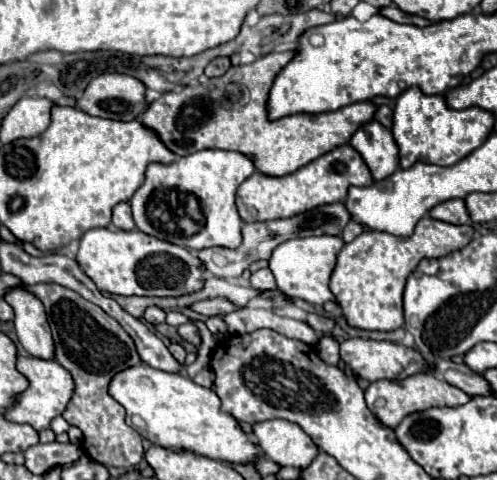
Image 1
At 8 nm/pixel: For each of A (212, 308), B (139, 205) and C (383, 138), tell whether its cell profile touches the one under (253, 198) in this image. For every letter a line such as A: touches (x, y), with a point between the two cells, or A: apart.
A: apart
B: touches (235, 196)
C: touches (363, 159)

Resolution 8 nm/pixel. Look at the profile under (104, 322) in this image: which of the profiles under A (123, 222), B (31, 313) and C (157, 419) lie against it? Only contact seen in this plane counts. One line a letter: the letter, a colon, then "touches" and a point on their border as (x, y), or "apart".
A: apart
B: touches (46, 317)
C: touches (120, 403)

